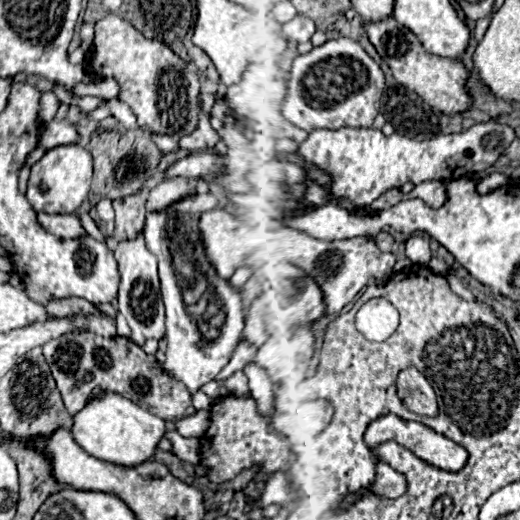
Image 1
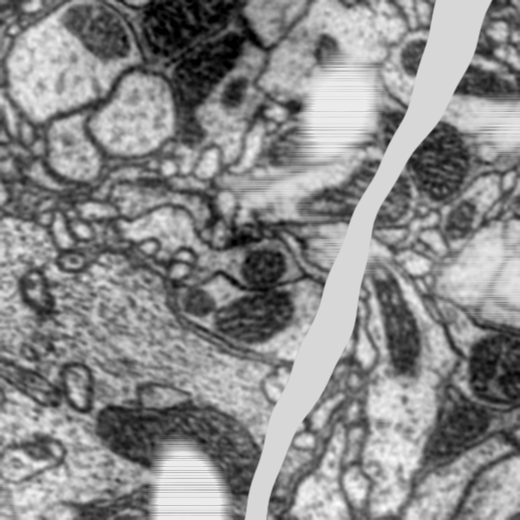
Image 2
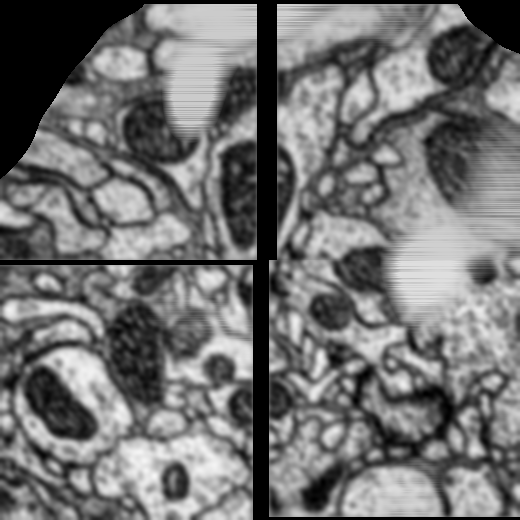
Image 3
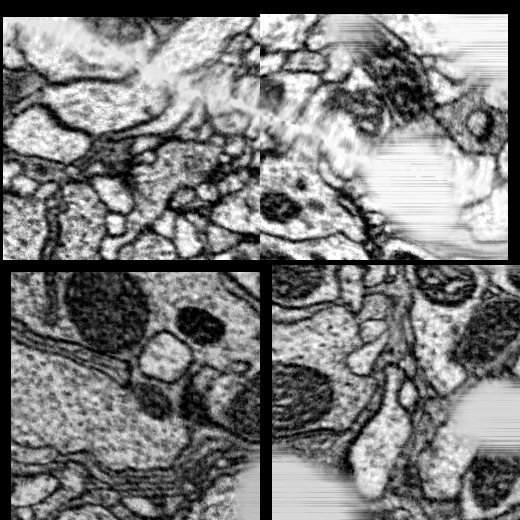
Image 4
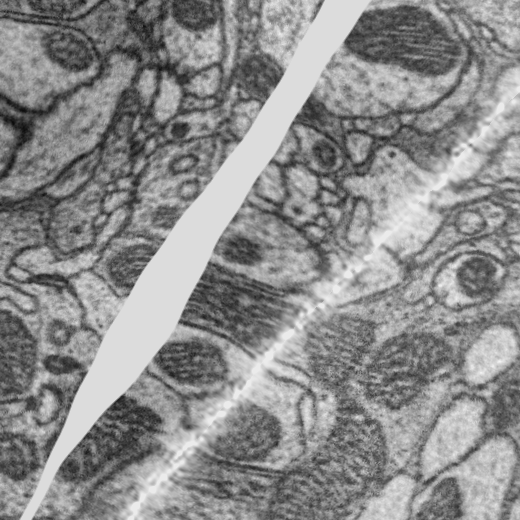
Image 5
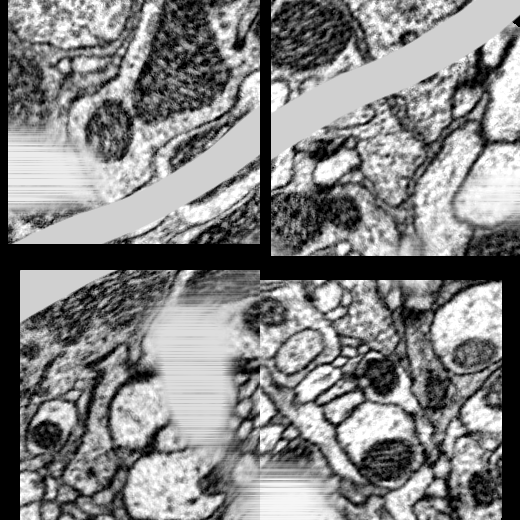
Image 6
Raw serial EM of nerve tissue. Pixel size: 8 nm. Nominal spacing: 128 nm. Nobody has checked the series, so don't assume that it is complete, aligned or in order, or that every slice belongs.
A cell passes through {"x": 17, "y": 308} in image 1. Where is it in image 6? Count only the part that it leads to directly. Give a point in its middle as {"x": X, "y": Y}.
{"x": 442, "y": 235}

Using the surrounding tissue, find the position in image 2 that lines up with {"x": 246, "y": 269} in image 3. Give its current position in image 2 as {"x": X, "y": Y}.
{"x": 376, "y": 280}

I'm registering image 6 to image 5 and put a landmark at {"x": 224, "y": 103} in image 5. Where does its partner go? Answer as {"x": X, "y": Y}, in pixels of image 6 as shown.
{"x": 299, "y": 420}

